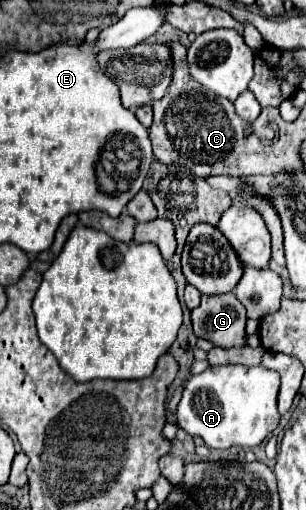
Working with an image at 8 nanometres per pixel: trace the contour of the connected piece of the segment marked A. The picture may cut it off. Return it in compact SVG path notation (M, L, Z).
M216 365L192 377L182 393L176 423L192 437L200 437L210 449L228 449L232 445L252 449L260 445L280 423L276 397L280 375L262 365Z

